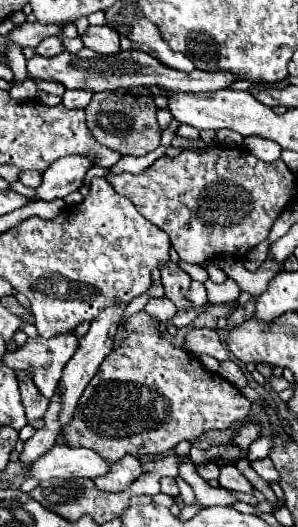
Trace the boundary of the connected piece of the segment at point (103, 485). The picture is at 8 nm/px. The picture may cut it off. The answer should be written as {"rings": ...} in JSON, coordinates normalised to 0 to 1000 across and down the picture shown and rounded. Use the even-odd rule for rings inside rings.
{"rings":[[[413,865],[406,873],[379,877],[359,892],[359,899],[319,907],[319,926],[346,934],[399,934],[413,926],[433,926],[446,911],[466,907],[473,877],[453,865]]]}

